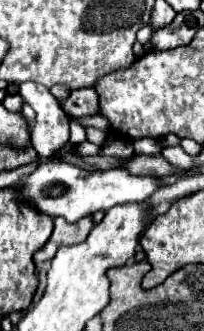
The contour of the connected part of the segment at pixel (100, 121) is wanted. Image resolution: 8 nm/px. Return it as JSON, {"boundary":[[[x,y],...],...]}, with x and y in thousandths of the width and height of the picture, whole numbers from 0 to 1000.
{"boundary":[[[490,344],[471,350],[377,356],[373,363],[407,384],[451,381],[495,393],[539,396],[539,375],[529,363]]]}

